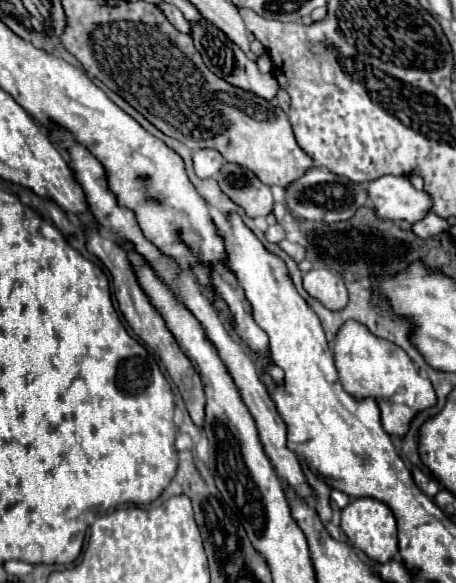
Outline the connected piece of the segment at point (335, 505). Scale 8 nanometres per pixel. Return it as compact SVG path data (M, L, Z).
M332 490L330 506L332 506L332 510L334 510L334 512L338 512L338 510L346 508L348 504L350 504L350 496L348 496L348 494L344 494L344 492L340 492L340 490Z

